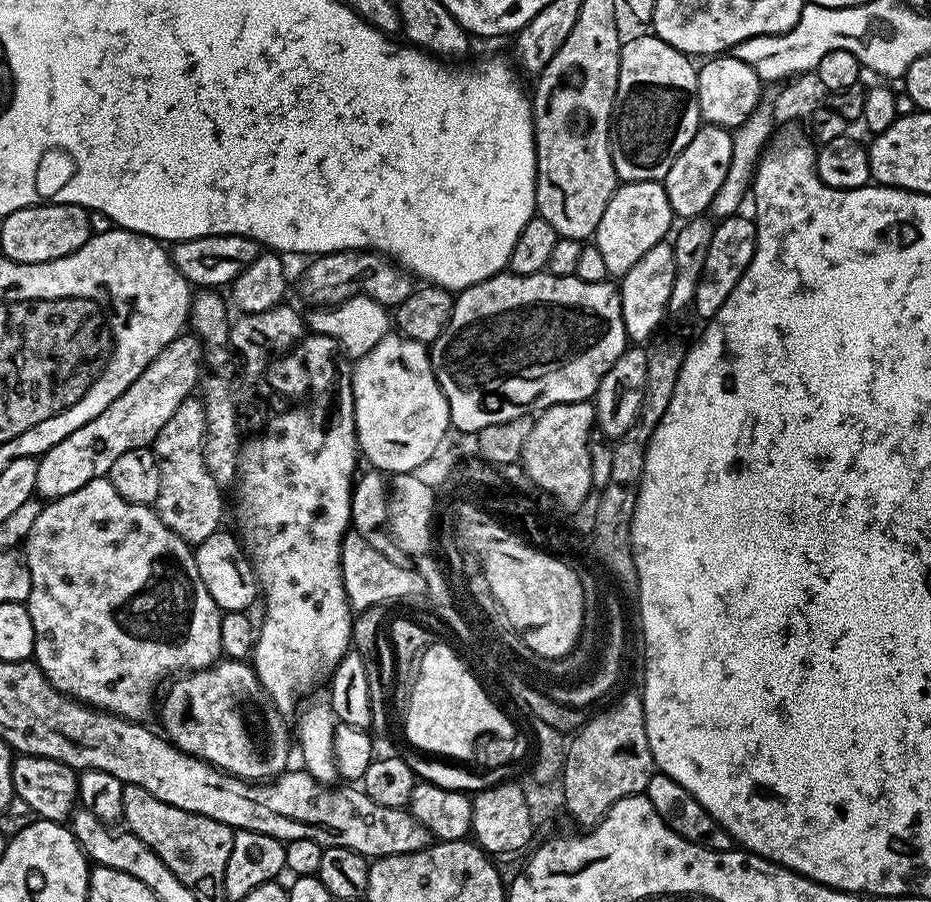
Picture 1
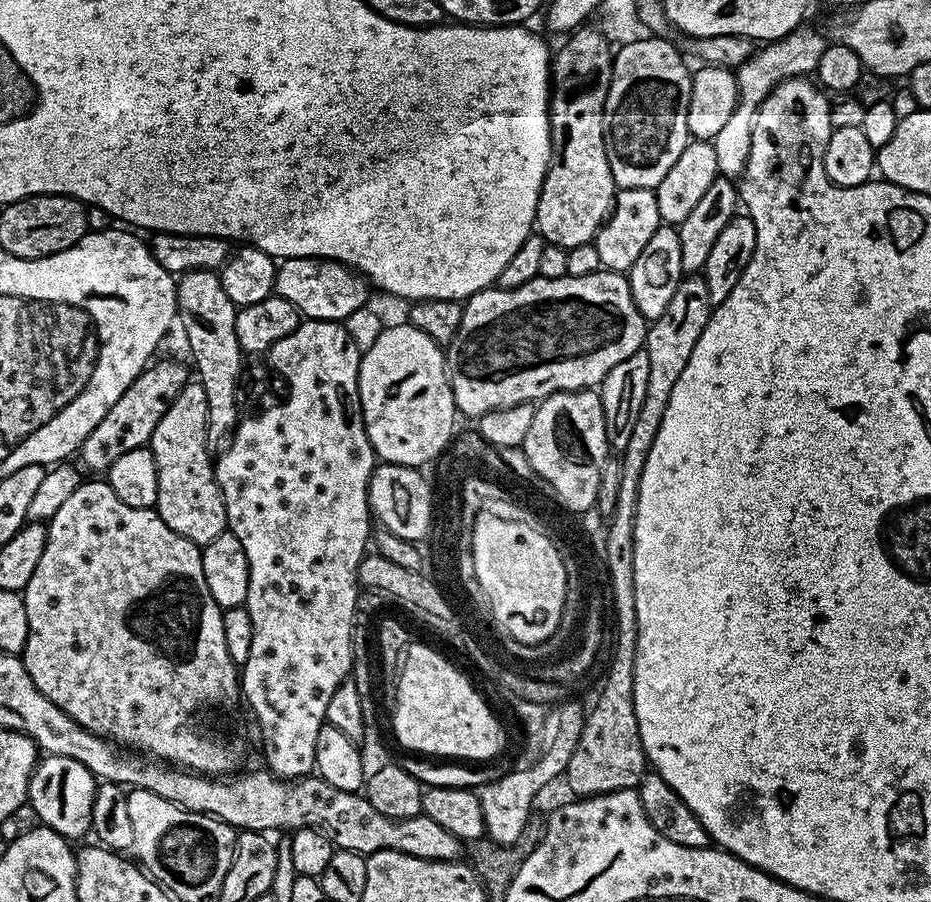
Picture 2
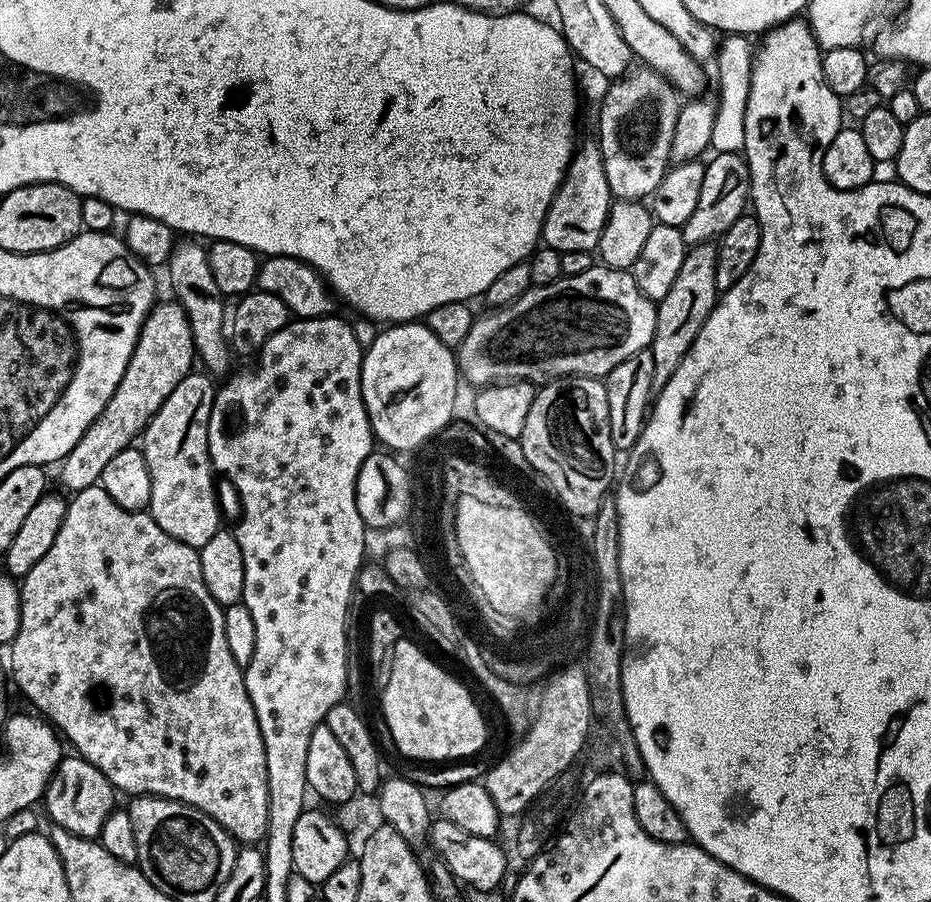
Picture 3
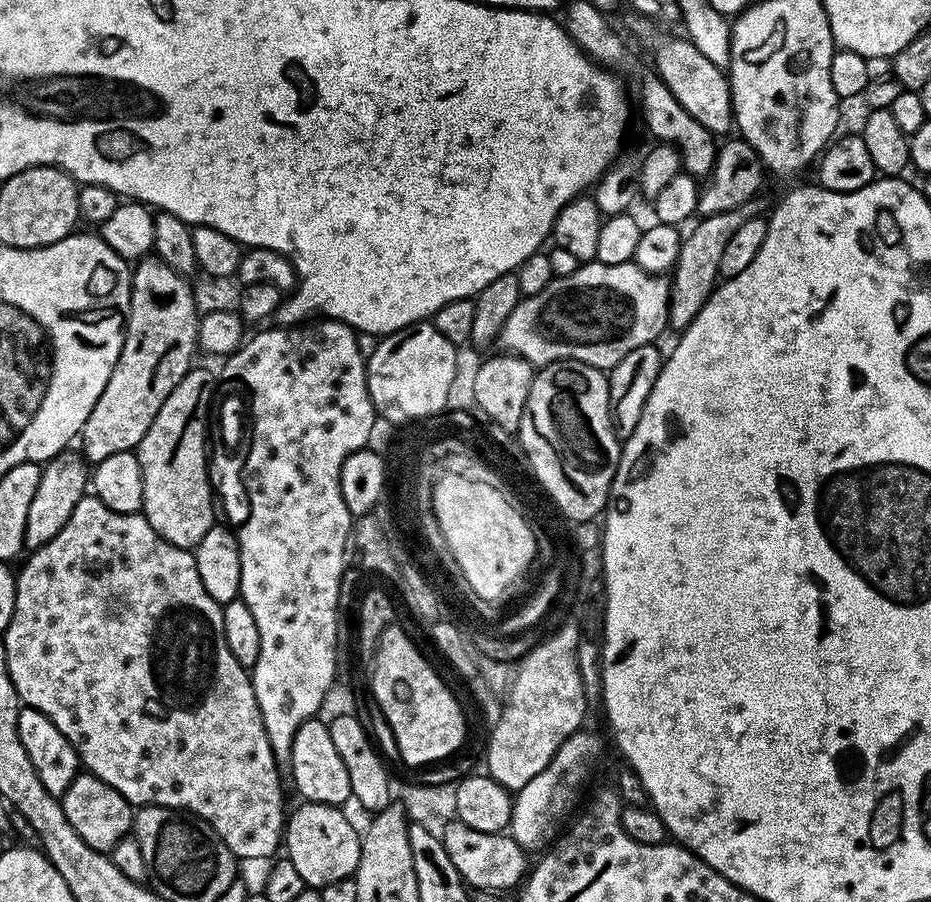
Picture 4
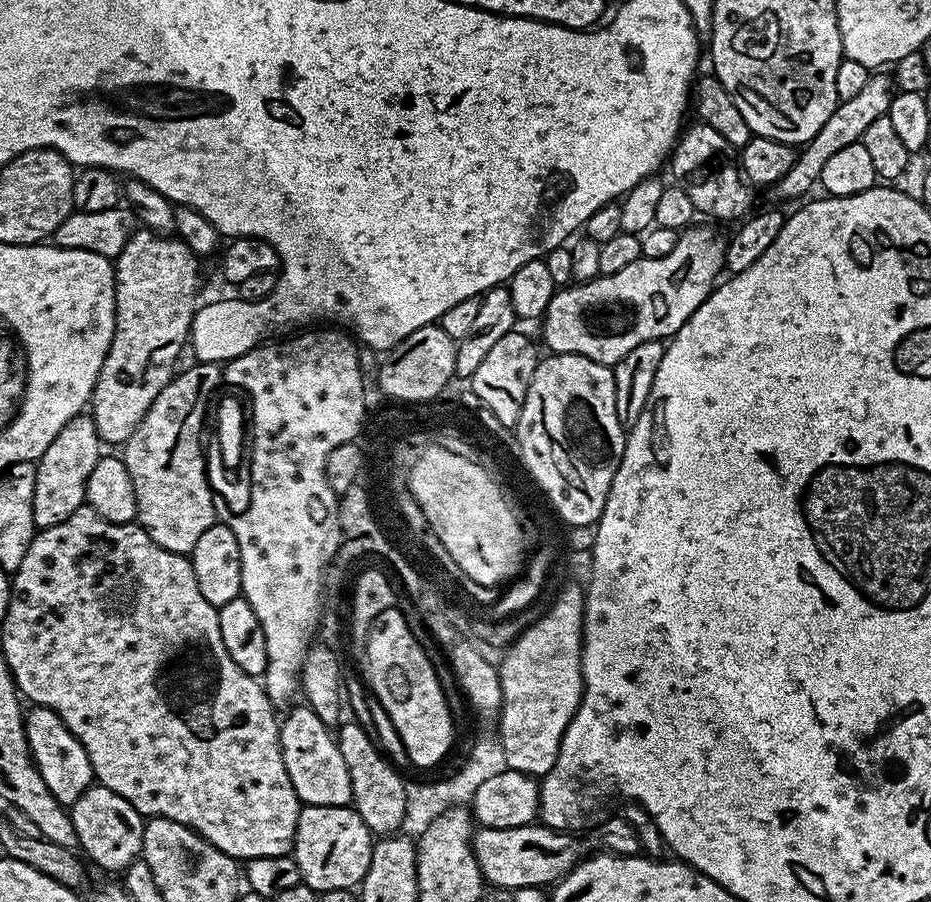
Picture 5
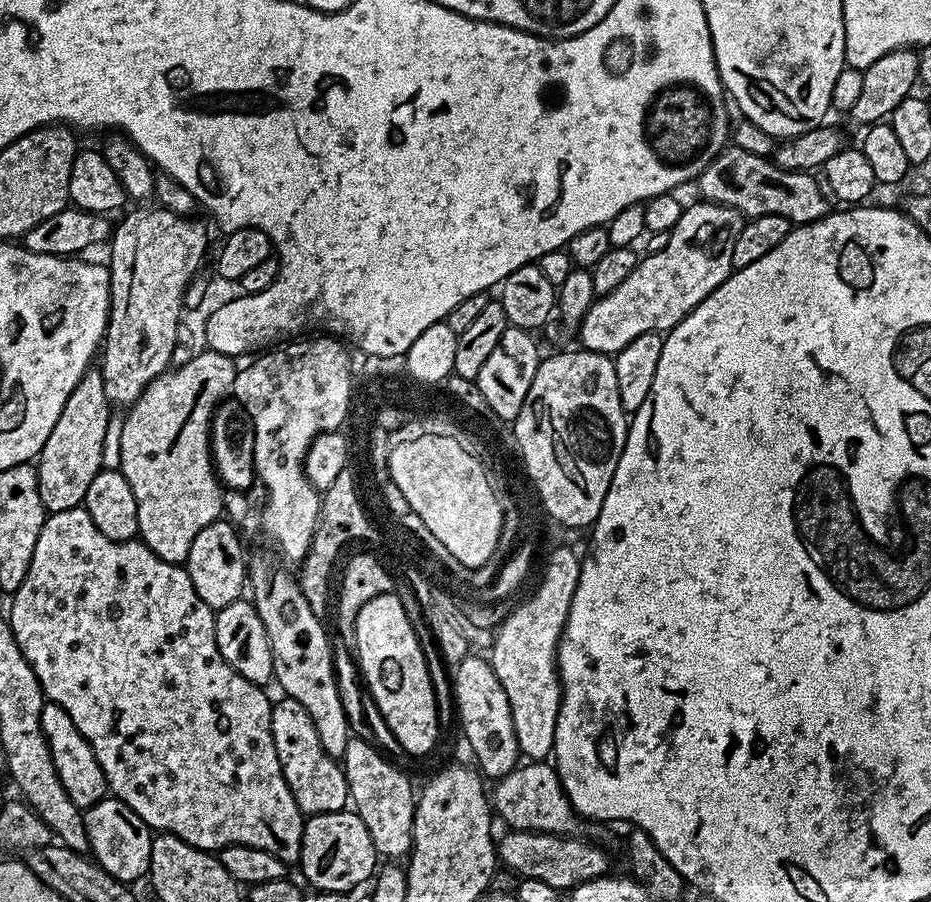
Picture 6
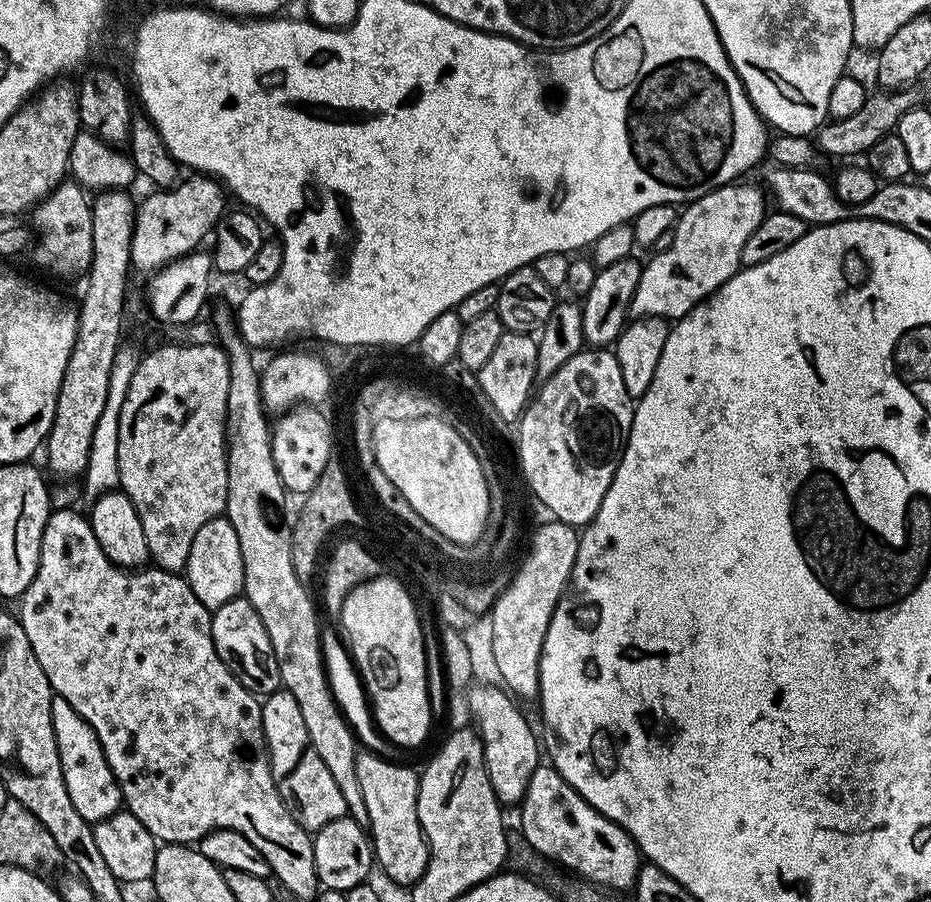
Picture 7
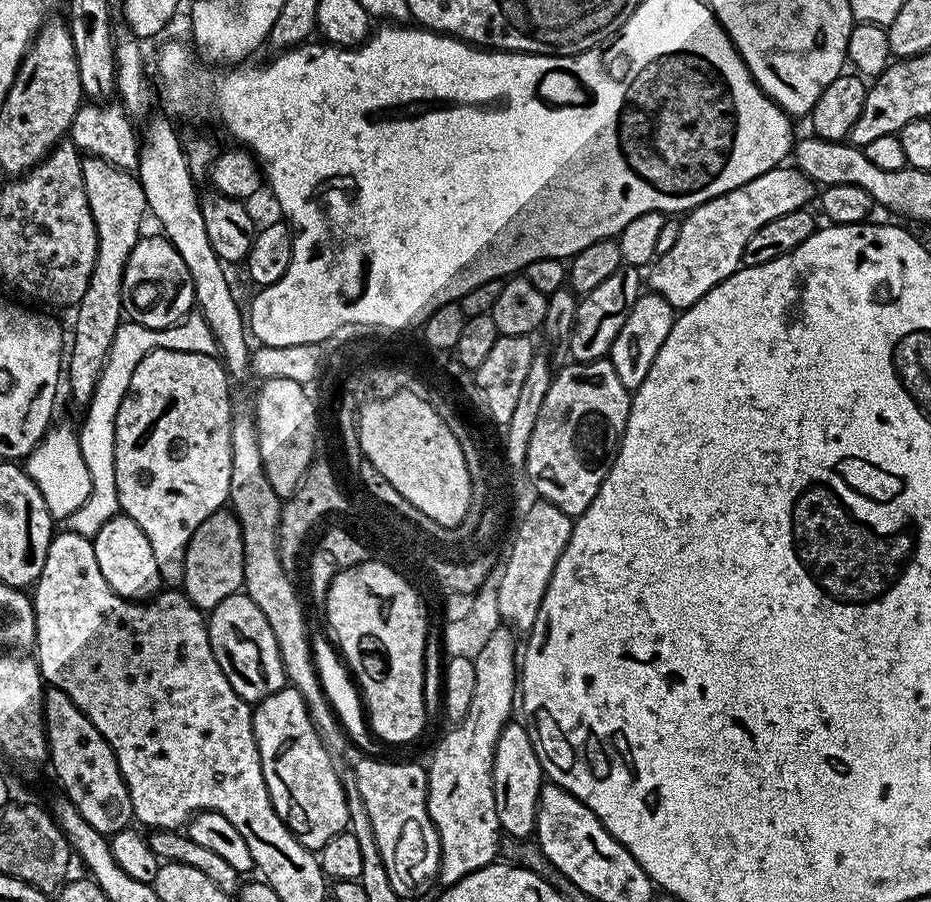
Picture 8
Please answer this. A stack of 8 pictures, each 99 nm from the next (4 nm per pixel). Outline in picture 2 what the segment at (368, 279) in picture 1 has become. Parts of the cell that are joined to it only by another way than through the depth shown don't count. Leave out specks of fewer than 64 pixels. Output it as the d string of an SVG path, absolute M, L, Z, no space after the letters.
M289 256L281 259L276 266L275 295L286 298L286 302L294 302L301 317L310 320L343 322L350 314L354 314L369 303L368 292L370 293L370 285L367 279L346 267L345 264L339 264L336 260L324 260L320 256Z

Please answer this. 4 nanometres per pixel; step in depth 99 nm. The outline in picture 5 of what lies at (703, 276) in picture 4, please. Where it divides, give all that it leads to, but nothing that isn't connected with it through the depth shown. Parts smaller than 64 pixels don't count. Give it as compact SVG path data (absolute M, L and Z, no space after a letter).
M871 73L861 93L857 97L841 101L827 119L826 126L822 126L822 129L814 134L814 138L799 149L794 166L790 166L790 170L786 170L786 174L782 174L782 178L778 178L778 182L771 185L770 193L772 192L773 198L799 201L807 197L807 192L819 185L822 167L826 166L827 159L833 154L838 154L843 147L859 143L867 126L878 117L887 115L895 90L893 77L889 73Z

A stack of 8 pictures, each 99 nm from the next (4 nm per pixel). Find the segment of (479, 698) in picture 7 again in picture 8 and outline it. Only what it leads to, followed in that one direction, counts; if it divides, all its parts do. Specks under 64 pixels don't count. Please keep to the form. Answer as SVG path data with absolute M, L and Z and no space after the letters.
M510 722L504 727L495 744L492 767L494 806L501 831L505 835L529 839L535 833L537 802L540 800L540 791L544 785L544 775L529 729L523 723L522 725L516 723Z

